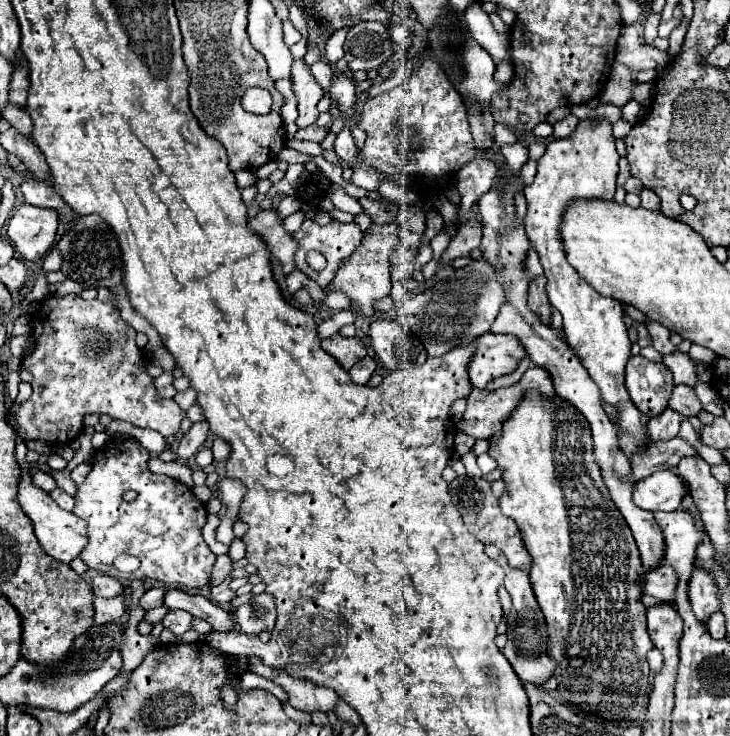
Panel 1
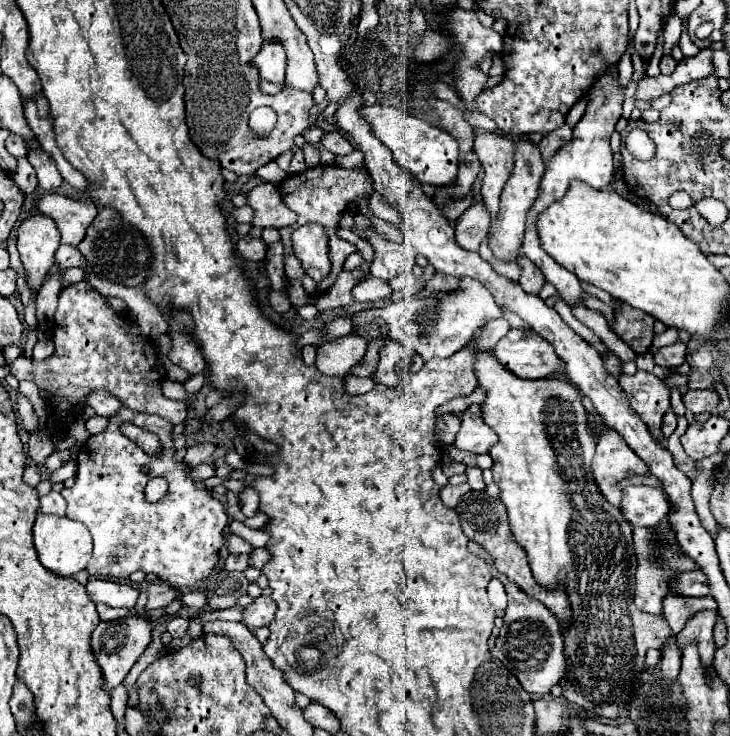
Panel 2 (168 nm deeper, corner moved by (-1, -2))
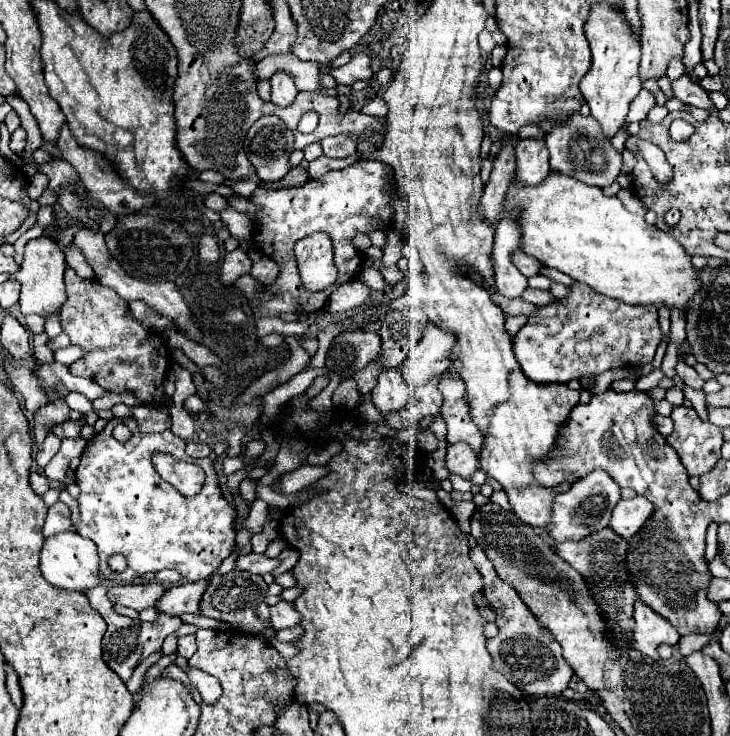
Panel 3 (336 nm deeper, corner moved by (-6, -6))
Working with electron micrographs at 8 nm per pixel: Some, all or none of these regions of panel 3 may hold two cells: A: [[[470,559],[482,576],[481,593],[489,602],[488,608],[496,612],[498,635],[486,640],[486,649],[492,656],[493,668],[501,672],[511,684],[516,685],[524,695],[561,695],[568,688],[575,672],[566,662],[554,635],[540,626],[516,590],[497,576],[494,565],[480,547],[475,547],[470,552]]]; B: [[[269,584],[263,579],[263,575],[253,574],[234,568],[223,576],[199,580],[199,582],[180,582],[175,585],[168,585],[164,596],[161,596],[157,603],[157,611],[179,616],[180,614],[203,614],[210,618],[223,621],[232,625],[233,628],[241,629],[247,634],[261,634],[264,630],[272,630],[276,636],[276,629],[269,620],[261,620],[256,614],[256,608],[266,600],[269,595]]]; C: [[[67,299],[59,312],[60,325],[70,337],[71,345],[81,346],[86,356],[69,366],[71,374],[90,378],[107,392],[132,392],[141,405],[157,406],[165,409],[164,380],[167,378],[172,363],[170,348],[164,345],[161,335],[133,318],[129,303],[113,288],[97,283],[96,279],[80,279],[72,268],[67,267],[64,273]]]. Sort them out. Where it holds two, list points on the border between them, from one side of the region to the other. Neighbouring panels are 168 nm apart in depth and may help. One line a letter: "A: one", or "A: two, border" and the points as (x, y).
A: one
B: two, border (209, 579), (199, 602), (201, 613)
C: one

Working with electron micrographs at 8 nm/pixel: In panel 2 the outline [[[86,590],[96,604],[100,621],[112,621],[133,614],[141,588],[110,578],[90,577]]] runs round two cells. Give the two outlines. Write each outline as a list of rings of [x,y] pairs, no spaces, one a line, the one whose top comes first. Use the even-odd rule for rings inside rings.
[[[90,577],[86,590],[96,605],[103,603],[111,607],[132,610],[137,604],[141,588],[132,584],[118,583],[110,578]]]
[[[99,603],[99,605],[96,605],[96,609],[100,621],[112,621],[133,614],[132,610],[121,608],[121,607],[111,607],[103,603]]]

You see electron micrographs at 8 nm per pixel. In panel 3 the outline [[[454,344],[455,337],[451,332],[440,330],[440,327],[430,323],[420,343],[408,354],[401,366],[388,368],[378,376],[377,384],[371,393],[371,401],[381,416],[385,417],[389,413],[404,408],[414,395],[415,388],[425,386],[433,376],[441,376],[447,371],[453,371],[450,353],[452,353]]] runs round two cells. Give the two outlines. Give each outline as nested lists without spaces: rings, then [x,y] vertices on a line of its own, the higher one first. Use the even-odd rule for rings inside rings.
[[[430,323],[420,343],[404,359],[399,371],[413,389],[425,386],[433,376],[453,371],[450,353],[455,344],[451,332]]]
[[[399,367],[388,368],[378,376],[377,384],[371,393],[371,401],[381,416],[385,417],[404,408],[414,395],[414,391],[415,389],[405,383]]]

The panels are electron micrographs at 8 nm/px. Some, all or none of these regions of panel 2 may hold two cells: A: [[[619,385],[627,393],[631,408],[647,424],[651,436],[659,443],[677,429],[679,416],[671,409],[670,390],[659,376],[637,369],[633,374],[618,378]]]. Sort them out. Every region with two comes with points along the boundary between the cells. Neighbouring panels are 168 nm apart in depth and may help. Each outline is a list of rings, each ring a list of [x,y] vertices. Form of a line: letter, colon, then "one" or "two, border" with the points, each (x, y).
A: two, border (670, 408), (661, 420), (660, 430), (665, 437)

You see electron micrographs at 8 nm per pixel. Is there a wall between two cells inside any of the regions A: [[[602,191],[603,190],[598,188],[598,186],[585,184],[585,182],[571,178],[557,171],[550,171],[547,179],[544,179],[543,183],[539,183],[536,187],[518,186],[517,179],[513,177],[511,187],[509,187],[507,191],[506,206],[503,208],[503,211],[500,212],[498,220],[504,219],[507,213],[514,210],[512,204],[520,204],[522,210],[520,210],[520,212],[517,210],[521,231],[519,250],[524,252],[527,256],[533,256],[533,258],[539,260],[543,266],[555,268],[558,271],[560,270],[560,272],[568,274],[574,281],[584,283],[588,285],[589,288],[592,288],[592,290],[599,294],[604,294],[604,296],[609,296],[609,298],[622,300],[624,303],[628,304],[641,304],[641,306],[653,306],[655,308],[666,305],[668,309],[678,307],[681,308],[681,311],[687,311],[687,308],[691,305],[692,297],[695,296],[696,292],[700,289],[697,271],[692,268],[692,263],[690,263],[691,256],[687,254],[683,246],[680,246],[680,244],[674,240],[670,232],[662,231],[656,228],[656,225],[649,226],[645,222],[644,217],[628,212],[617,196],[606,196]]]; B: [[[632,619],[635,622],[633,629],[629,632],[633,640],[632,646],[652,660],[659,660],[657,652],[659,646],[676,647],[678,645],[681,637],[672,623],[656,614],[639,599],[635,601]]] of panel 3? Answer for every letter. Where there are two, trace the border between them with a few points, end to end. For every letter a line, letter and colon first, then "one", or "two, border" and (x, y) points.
A: one
B: one

